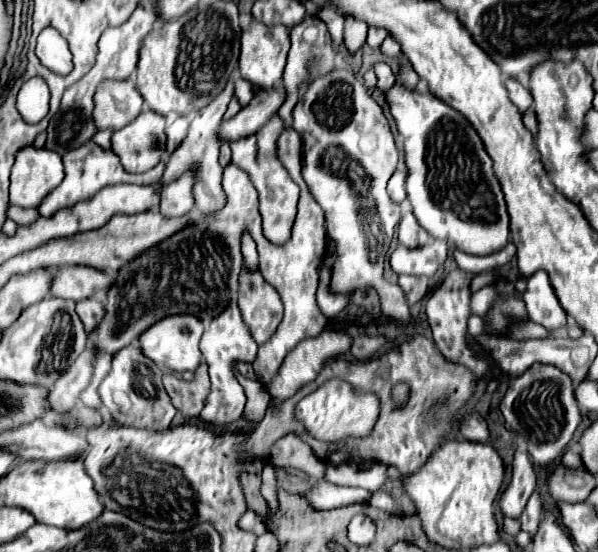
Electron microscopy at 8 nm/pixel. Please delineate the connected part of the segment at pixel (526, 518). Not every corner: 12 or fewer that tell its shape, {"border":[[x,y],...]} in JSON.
{"border":[[535,489],[521,513],[521,529],[535,533],[541,493]]}

